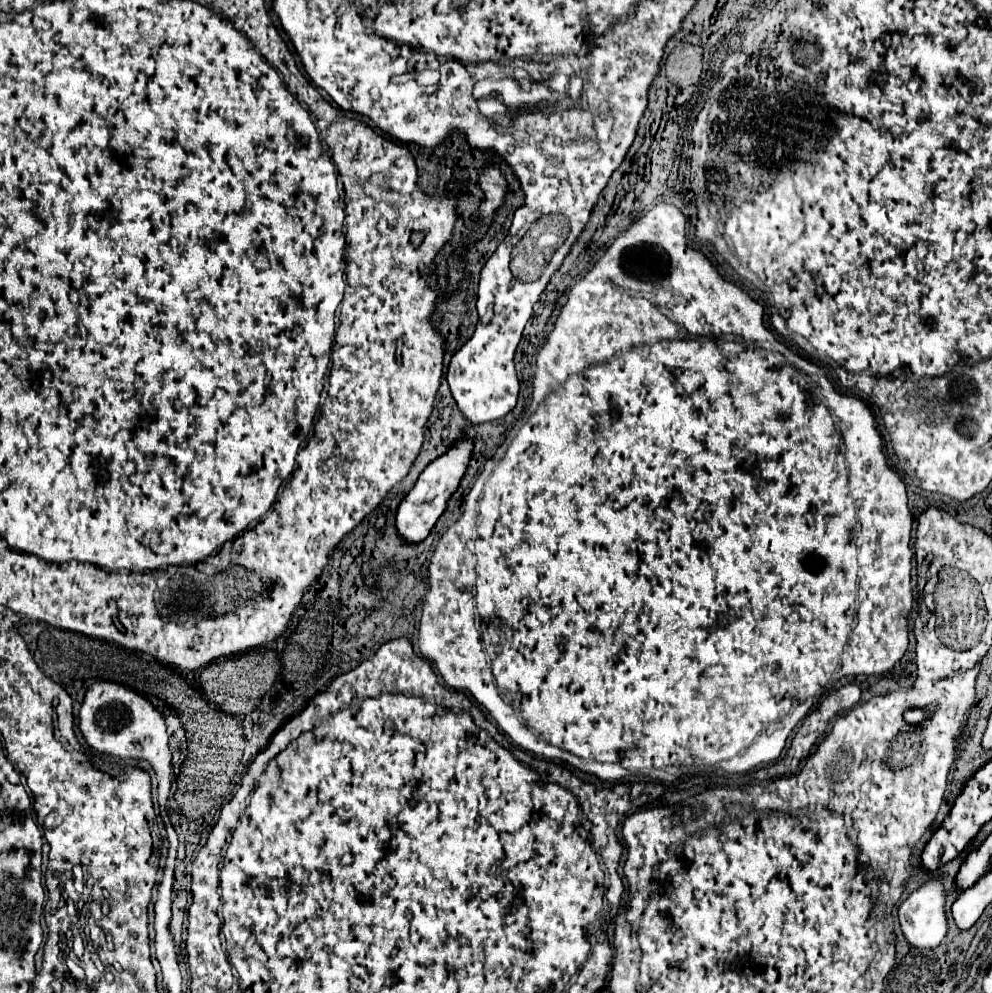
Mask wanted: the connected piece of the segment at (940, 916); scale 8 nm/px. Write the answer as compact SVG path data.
M932 880L912 892L898 908L900 928L914 948L936 948L946 936L944 886Z

